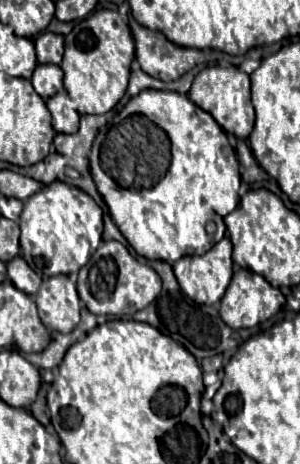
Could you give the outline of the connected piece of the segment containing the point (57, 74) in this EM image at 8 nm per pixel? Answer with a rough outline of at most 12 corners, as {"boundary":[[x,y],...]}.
{"boundary":[[37,65],[31,83],[39,97],[63,89],[59,65]]}

